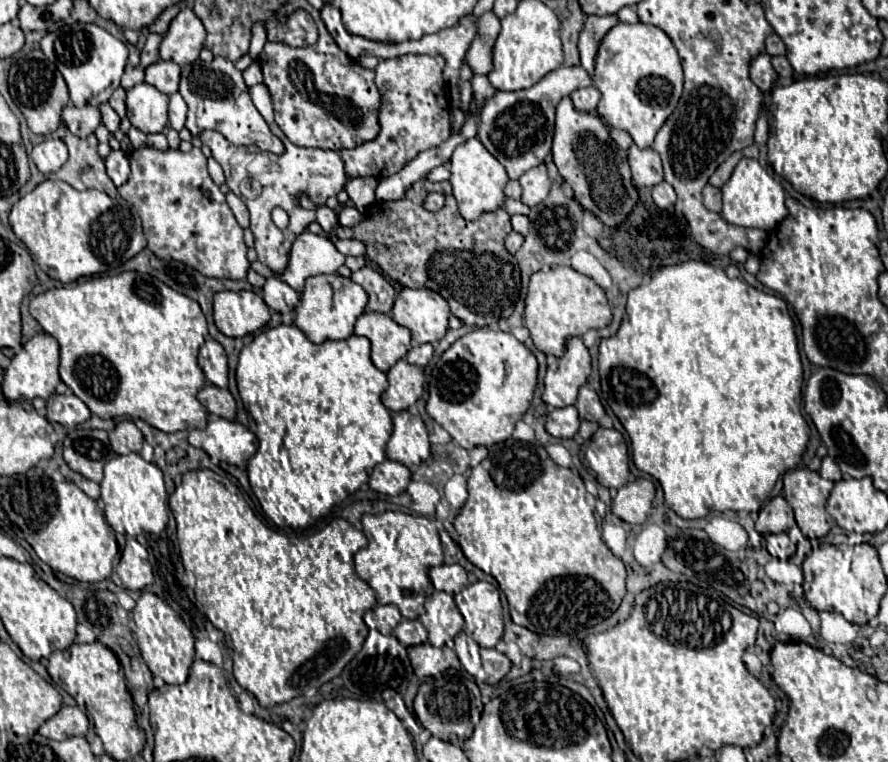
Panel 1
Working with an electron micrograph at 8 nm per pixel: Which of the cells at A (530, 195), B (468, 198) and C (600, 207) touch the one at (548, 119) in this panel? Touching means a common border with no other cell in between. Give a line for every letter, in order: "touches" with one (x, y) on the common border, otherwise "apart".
A: touches (530, 169)
B: touches (494, 156)
C: touches (555, 121)

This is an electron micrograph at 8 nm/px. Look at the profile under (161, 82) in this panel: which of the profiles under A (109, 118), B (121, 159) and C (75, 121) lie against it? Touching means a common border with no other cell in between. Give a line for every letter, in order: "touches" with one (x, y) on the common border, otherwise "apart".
A: apart
B: apart
C: apart

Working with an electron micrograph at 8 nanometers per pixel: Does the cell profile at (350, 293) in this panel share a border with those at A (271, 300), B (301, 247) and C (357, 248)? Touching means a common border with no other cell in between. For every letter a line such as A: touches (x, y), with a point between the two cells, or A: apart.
A: touches (298, 304)
B: touches (315, 275)
C: apart

